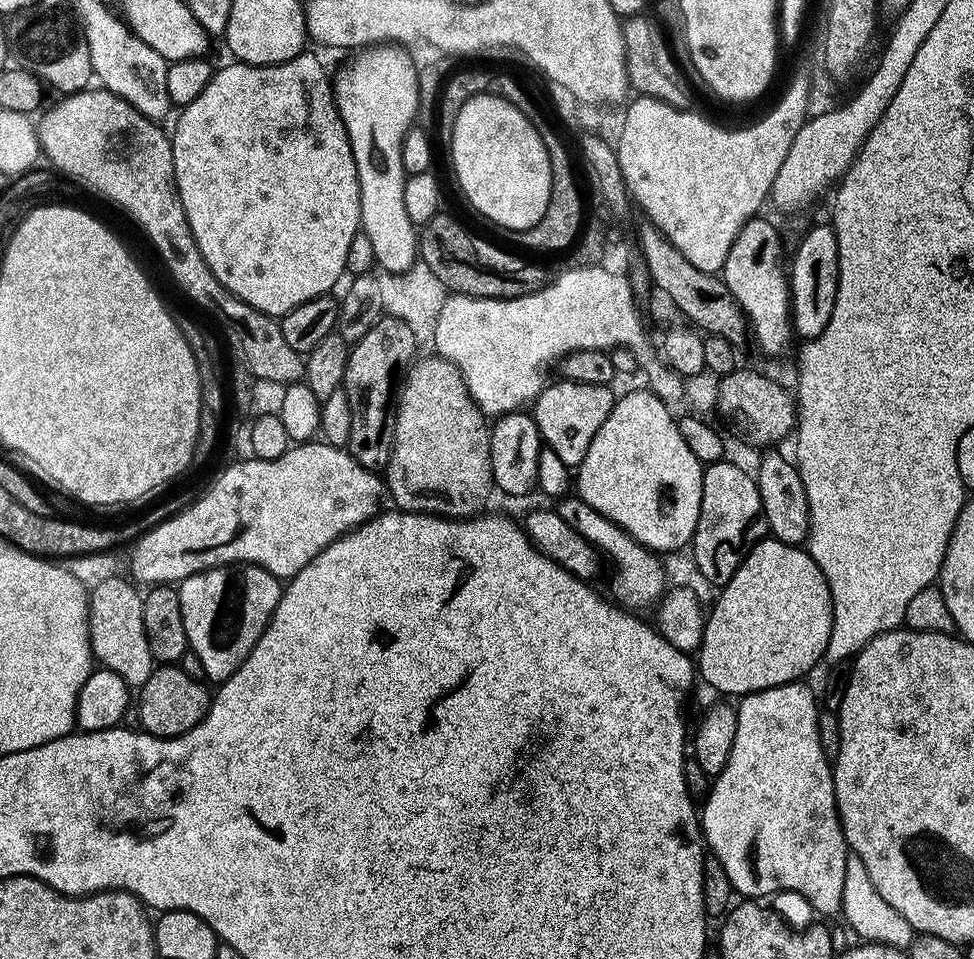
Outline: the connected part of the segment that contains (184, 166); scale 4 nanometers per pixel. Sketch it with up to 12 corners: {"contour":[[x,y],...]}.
{"contour":[[217,67],[170,132],[214,278],[283,318],[361,231],[330,72]]}

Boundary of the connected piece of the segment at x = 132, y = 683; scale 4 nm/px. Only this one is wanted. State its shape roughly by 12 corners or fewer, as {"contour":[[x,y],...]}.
{"contour":[[108,576],[88,598],[99,667],[139,690],[154,667],[144,597]]}

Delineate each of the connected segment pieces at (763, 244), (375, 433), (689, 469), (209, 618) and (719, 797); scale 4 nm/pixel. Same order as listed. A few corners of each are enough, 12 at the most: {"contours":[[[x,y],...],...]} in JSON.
{"contours":[[[757,214],[722,279],[768,356],[794,340],[780,232]],[[385,314],[351,345],[346,451],[371,472],[392,457],[394,393],[417,359]],[[651,392],[612,405],[578,495],[657,554],[689,543],[704,468]],[[258,564],[179,581],[188,647],[223,682],[280,601]],[[804,682],[735,705],[705,845],[744,898],[843,902],[849,849]]]}

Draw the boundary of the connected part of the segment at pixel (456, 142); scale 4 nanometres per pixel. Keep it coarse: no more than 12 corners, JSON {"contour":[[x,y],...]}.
{"contour":[[501,96],[458,110],[456,180],[519,234],[544,217],[550,158]]}

